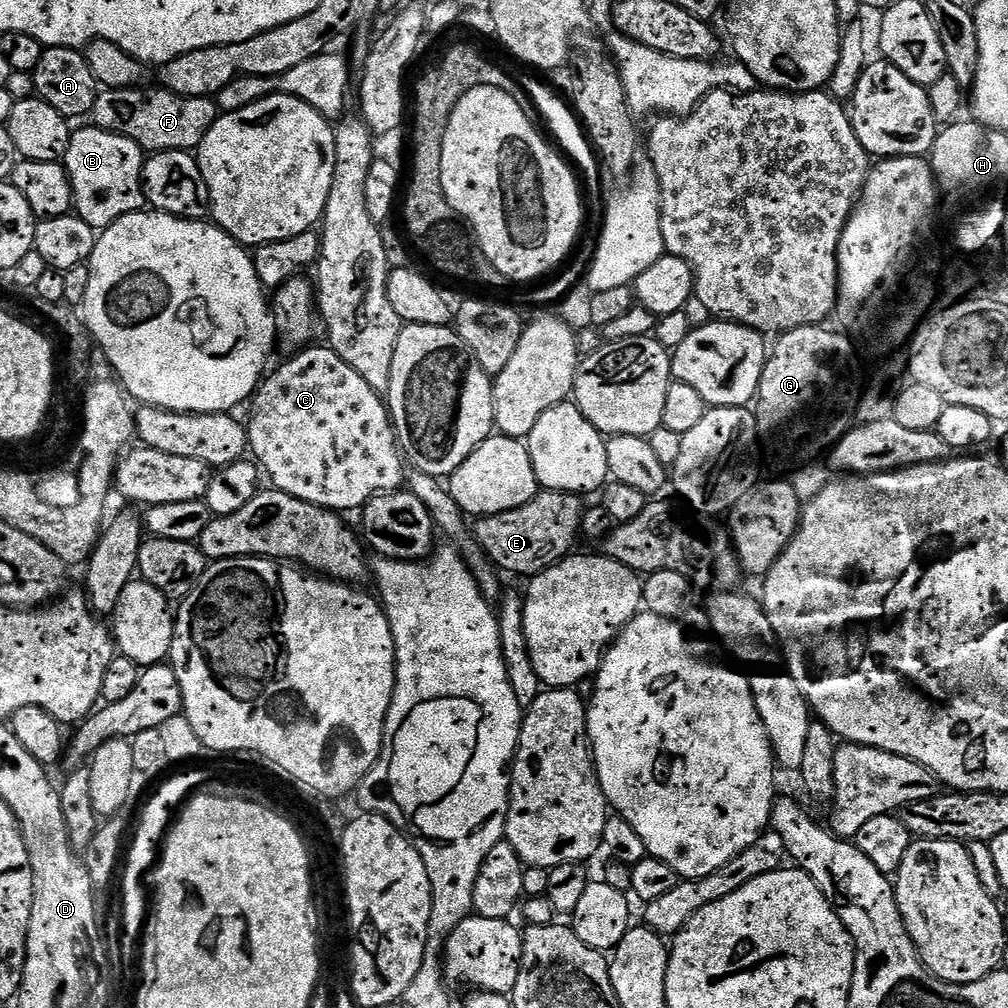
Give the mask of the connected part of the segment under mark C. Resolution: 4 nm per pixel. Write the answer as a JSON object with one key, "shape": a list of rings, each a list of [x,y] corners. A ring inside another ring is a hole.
{"shape":[[[308,346],[297,351],[300,353],[293,360],[286,361],[273,376],[272,373],[265,375],[260,387],[256,389],[250,400],[252,413],[249,414],[248,420],[246,419],[248,446],[255,463],[262,469],[263,475],[267,479],[268,476],[272,479],[271,487],[275,491],[285,492],[302,502],[310,502],[319,508],[329,508],[331,512],[348,514],[351,508],[363,509],[365,504],[369,504],[381,492],[394,492],[403,489],[406,484],[406,460],[400,451],[396,430],[392,426],[392,417],[388,414],[385,397],[381,393],[370,390],[370,386],[362,378],[362,374],[358,374],[358,370],[354,370],[354,366],[346,366],[346,362],[342,362],[342,358],[338,358],[338,354],[333,352],[331,348],[327,346],[312,347]]]}

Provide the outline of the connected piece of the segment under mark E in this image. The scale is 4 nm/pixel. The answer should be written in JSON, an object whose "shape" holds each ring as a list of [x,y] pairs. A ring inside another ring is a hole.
{"shape":[[[537,491],[526,506],[479,517],[474,524],[476,545],[501,573],[513,572],[523,578],[536,576],[575,549],[572,547],[576,544],[576,536],[581,535],[580,520],[586,507],[585,501],[580,500],[583,499],[575,492]]]}

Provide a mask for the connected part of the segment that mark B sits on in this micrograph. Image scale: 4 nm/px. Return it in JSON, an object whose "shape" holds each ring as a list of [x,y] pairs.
{"shape":[[[95,126],[88,128],[76,128],[70,138],[70,146],[66,150],[63,158],[64,169],[70,174],[70,182],[74,190],[75,215],[80,216],[89,224],[90,227],[97,230],[103,230],[111,226],[118,218],[122,218],[131,212],[141,211],[145,207],[144,199],[144,162],[146,153],[144,149],[125,136],[119,136],[113,132],[107,132]]]}

